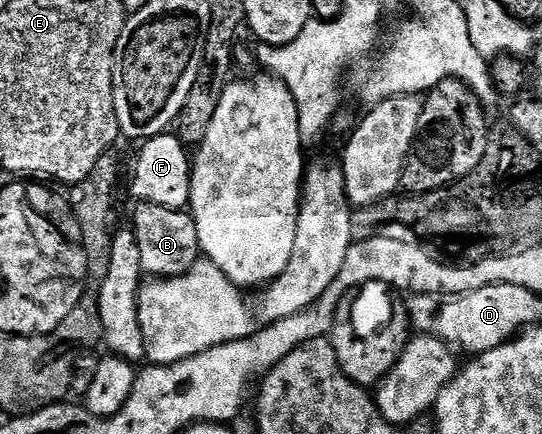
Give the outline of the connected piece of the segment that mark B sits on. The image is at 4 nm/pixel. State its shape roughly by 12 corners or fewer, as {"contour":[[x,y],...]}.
{"contour":[[140,203],[131,229],[150,279],[202,257],[192,213]]}

